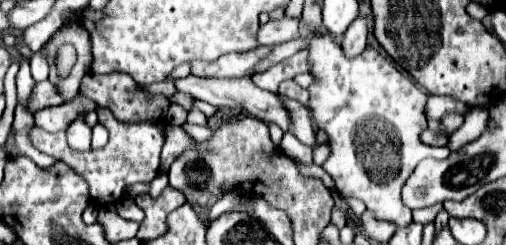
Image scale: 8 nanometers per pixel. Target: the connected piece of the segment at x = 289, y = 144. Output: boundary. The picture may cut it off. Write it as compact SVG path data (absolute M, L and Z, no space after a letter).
M284 133L280 149L292 159L298 159L305 164L313 163L312 149L302 144L292 133Z

